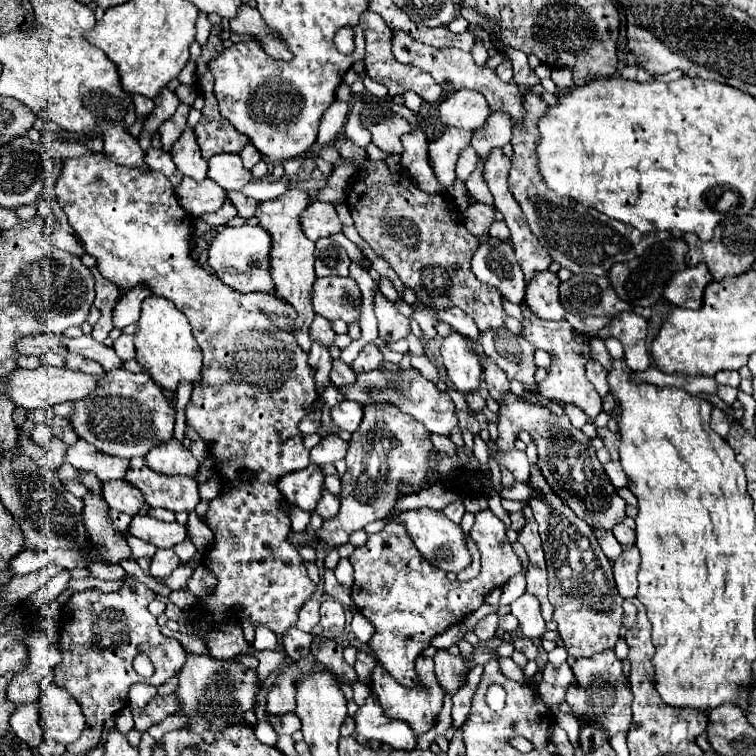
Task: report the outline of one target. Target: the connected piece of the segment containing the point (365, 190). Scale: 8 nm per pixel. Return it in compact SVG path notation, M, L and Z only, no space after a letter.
M343 134L335 140L335 148L343 160L363 164L353 188L347 192L347 206L351 208L351 216L355 220L357 232L377 252L377 256L381 256L389 262L389 266L397 272L401 282L415 292L417 300L423 306L427 306L427 302L431 302L431 306L435 306L435 308L457 306L475 320L475 324L481 332L505 328L507 314L503 310L501 294L493 286L479 282L471 270L471 258L473 258L475 250L479 248L479 240L465 228L463 216L461 216L459 208L455 206L455 202L451 198L443 198L441 194L435 194L435 196L425 194L423 190L417 188L415 182L411 182L411 178L407 174L391 172L383 160L369 162L365 148L357 148Z

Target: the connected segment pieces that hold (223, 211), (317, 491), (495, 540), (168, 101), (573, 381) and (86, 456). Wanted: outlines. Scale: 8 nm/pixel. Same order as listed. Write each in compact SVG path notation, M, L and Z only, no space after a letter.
M227 199L217 212L207 212L207 214L201 214L199 218L211 226L219 226L226 224L235 216L237 216L237 208Z
M309 464L303 470L297 470L295 474L285 474L279 480L279 490L283 490L283 496L287 502L299 506L301 510L315 510L319 504L319 498L323 496L323 484L325 474L319 466Z
M491 510L475 514L475 524L469 534L481 552L481 572L469 582L451 582L441 568L421 556L397 522L387 522L379 534L371 534L367 544L353 552L355 584L351 588L351 598L357 610L375 626L369 648L377 662L407 688L419 690L421 684L415 672L415 658L431 646L431 640L445 628L463 622L465 616L485 602L485 596L493 588L507 584L509 578L521 572L521 560L505 536L505 526Z
M163 88L155 98L155 108L153 108L153 114L149 118L149 122L143 126L141 130L141 136L139 136L139 144L143 150L149 150L151 146L151 134L177 110L179 106L179 98L175 96L175 92L171 92L169 88Z
M525 310L525 330L523 330L523 336L527 342L531 342L531 346L535 348L541 348L541 350L547 350L553 354L553 362L549 366L549 374L545 378L545 382L539 384L539 392L541 396L553 400L553 398L559 398L563 402L569 402L569 404L575 404L577 408L581 408L591 420L601 412L601 396L597 396L593 384L587 380L585 376L585 364L589 362L589 338L575 332L567 320L559 320L559 322L545 322L545 320L539 320L535 318L531 312Z
M79 440L77 444L67 448L65 462L69 462L71 466L75 466L79 470L93 472L95 476L99 476L101 482L123 478L125 472L129 470L129 460L127 458L107 456L107 454L95 450L95 446L87 444L85 440Z

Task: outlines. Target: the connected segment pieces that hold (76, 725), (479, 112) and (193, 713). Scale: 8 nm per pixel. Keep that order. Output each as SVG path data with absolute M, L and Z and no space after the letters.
M53 672L39 683L39 723L45 738L61 742L61 730L83 730L85 716L77 700L54 681Z
M459 90L439 104L439 116L445 126L477 130L489 118L491 108L483 94L475 90Z
M187 652L187 660L183 668L177 674L177 698L179 698L179 710L187 716L187 722L183 728L201 734L205 742L215 742L215 736L223 732L227 726L245 724L245 712L255 708L257 694L265 686L257 670L251 670L237 662L237 658L231 660L217 660L211 654L195 654Z

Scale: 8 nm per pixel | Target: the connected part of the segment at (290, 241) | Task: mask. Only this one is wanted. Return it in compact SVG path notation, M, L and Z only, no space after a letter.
M289 186L285 194L281 194L275 200L267 200L261 202L257 208L257 218L259 218L259 226L263 226L271 238L273 238L273 248L271 248L271 262L273 262L273 282L277 288L277 294L281 298L285 298L291 306L295 306L297 310L297 320L291 322L289 318L273 318L277 322L281 322L283 328L287 330L295 330L297 342L303 350L311 348L311 336L309 336L309 326L315 318L313 312L313 284L317 280L313 264L315 264L315 242L311 242L303 228L301 228L301 214L303 210L311 204L311 194L309 190L299 190L297 186Z

